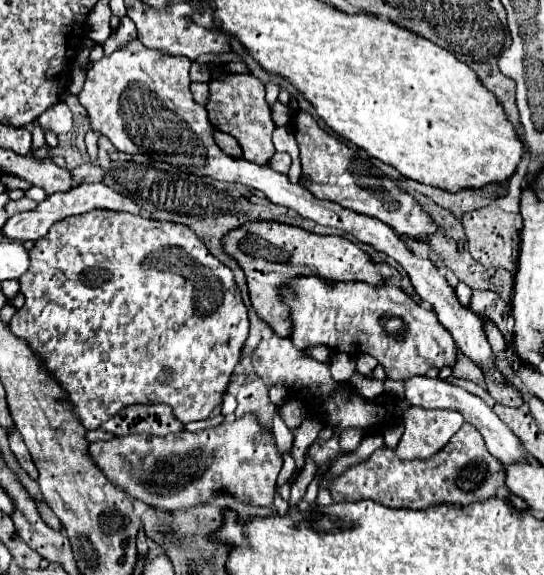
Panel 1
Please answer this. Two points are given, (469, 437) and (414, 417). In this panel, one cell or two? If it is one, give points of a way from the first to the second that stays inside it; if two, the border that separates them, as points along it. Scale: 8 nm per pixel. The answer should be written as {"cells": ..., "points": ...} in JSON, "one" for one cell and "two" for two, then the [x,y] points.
{"cells":"two","points":[[416,460],[426,460],[440,452],[441,448],[444,448],[445,444],[450,442],[453,434],[456,434],[457,430],[461,429],[464,421]]}

